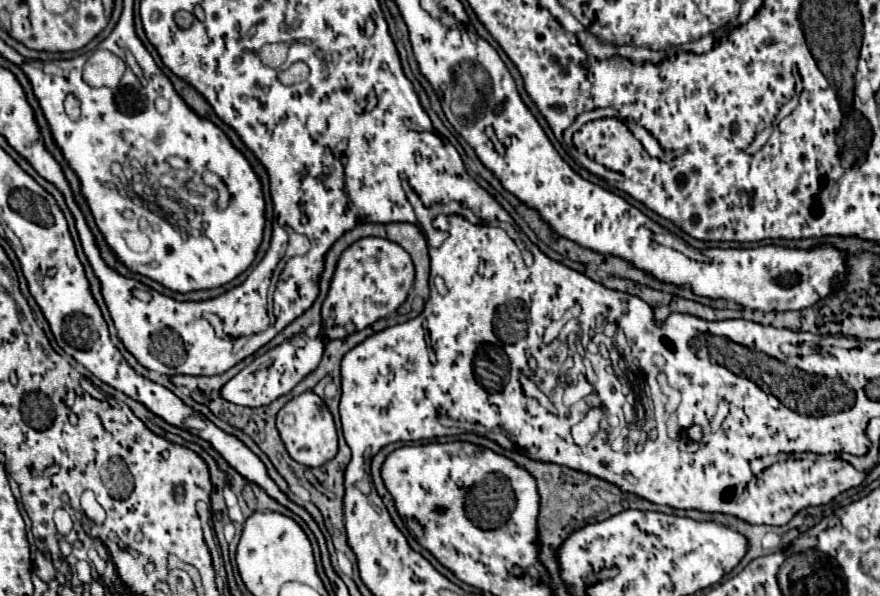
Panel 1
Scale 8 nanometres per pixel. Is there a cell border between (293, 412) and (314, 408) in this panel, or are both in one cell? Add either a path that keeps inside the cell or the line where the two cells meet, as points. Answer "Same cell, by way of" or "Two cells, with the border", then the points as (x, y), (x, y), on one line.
Same cell, by way of (304, 411)

